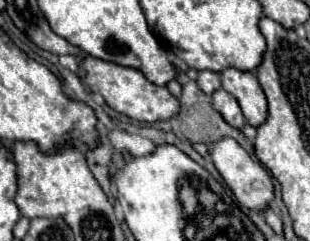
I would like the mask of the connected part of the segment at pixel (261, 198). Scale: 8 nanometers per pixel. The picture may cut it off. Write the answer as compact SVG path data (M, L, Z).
M225 137L221 141L217 141L213 147L211 147L211 159L217 167L217 171L221 173L221 177L225 179L225 183L231 187L231 191L235 193L237 201L247 207L247 209L253 209L253 211L263 211L269 207L269 201L275 197L275 187L273 187L273 179L271 175L265 171L265 167L259 163L259 161L253 161L247 151L233 139Z

